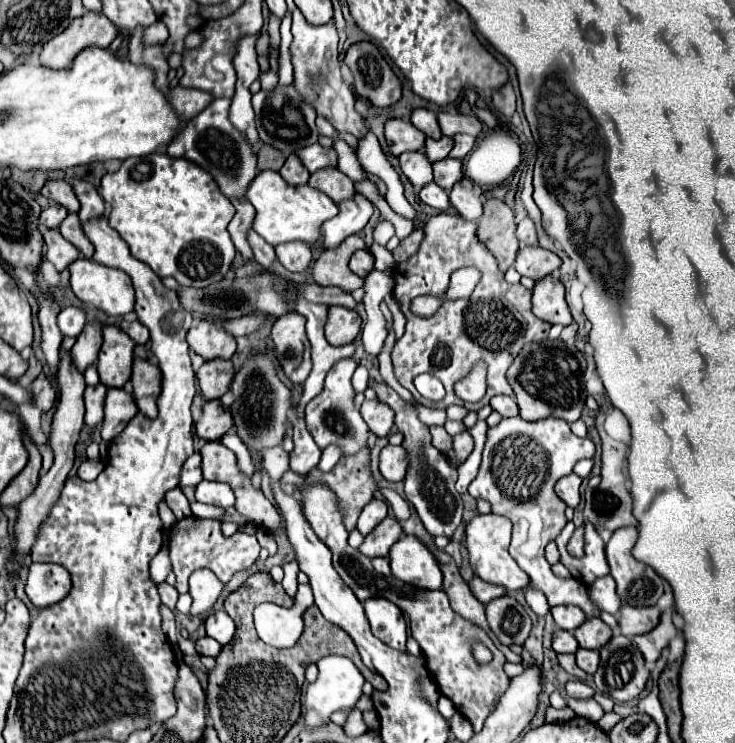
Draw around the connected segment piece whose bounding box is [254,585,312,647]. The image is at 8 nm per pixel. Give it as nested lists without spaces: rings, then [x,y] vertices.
[[[298,585],[294,605],[283,608],[265,602],[254,609],[254,625],[262,641],[272,647],[292,647],[303,632],[302,613],[312,605],[312,587]]]

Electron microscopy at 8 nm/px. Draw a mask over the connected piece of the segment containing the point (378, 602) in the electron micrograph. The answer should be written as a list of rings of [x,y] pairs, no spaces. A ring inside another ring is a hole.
[[[370,597],[364,601],[364,613],[374,637],[394,649],[406,649],[406,621],[392,601],[384,597]]]

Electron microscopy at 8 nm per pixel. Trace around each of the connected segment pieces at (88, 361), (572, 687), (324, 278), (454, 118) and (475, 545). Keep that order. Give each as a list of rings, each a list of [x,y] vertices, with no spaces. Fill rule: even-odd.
[[[94,319],[86,323],[84,331],[78,335],[74,347],[70,349],[76,367],[84,371],[88,365],[92,365],[98,357],[100,347],[102,347],[102,323]]]
[[[570,681],[566,683],[566,693],[568,697],[576,697],[576,699],[590,699],[594,695],[594,689],[582,681]]]
[[[350,235],[338,249],[324,251],[312,267],[312,279],[318,285],[336,285],[346,291],[362,287],[362,279],[348,269],[350,255],[359,249],[369,250],[358,235]]]
[[[442,111],[438,115],[438,123],[440,123],[442,133],[448,135],[448,137],[452,137],[456,133],[468,133],[472,137],[478,137],[482,133],[482,123],[474,115]]]
[[[488,513],[488,515],[476,515],[466,525],[466,549],[468,549],[468,561],[476,577],[480,577],[486,583],[502,585],[506,589],[522,589],[528,579],[524,577],[524,571],[516,565],[516,561],[508,553],[510,545],[510,531],[512,523],[506,517]]]

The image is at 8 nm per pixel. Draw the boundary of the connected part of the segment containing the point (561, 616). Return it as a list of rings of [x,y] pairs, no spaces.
[[[556,605],[550,609],[550,613],[554,617],[554,623],[566,631],[574,631],[576,627],[580,627],[586,621],[584,611],[574,605]]]

